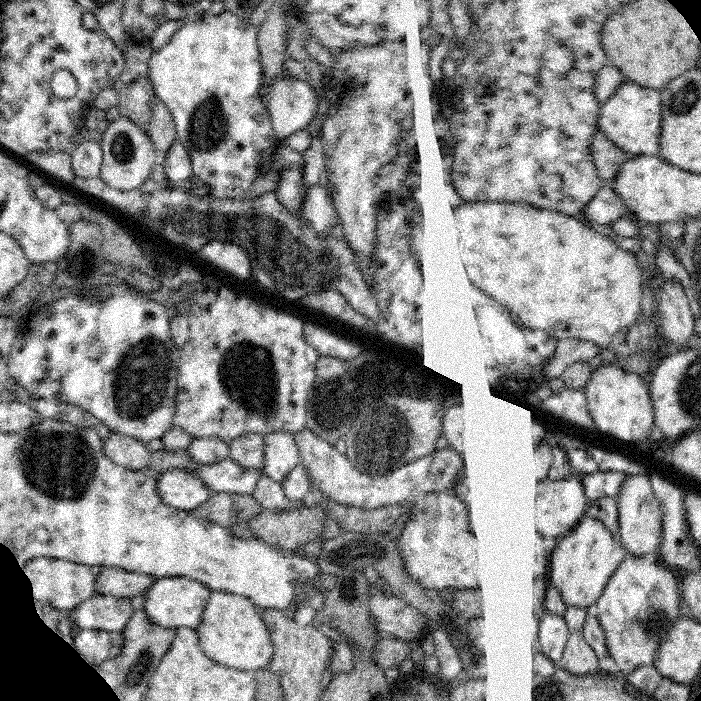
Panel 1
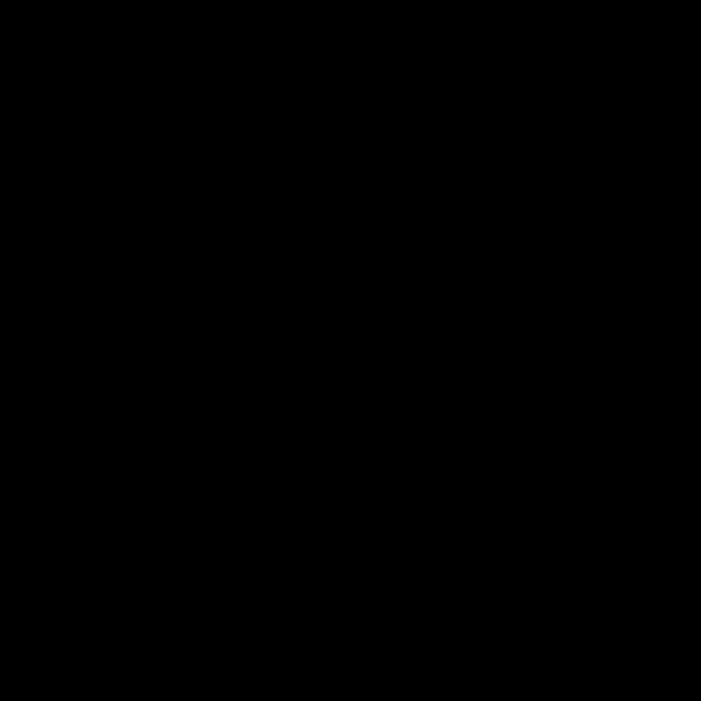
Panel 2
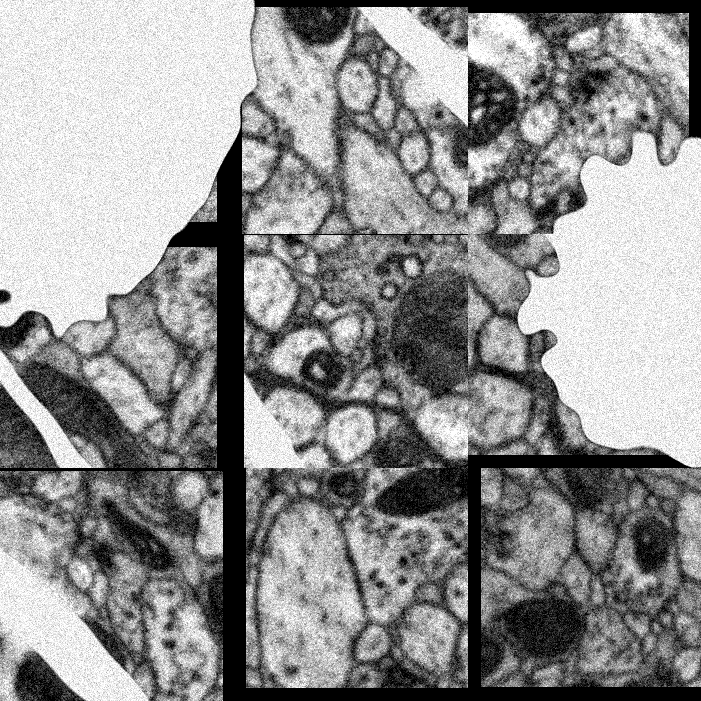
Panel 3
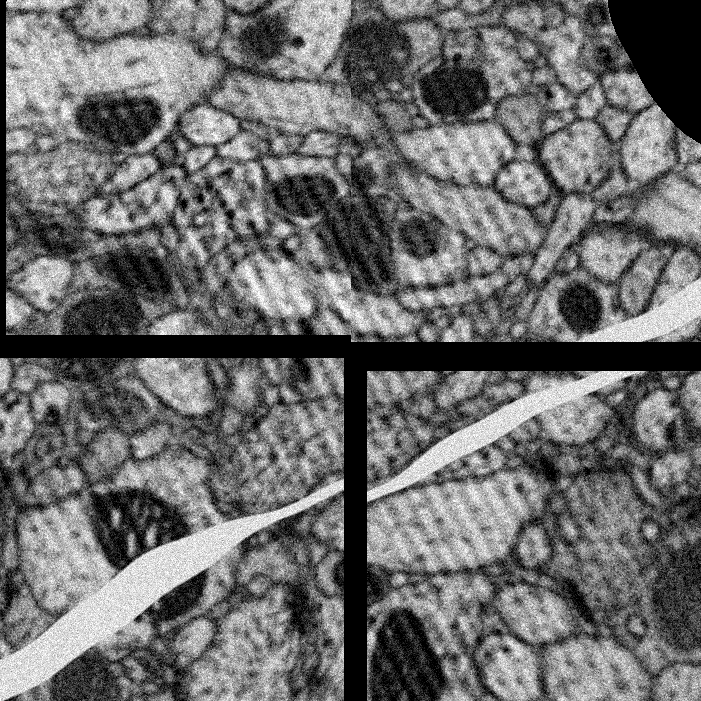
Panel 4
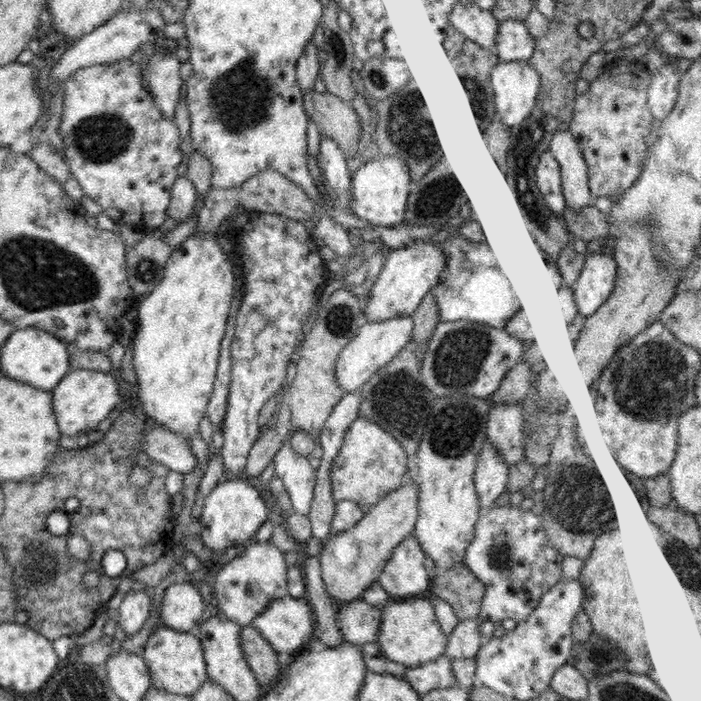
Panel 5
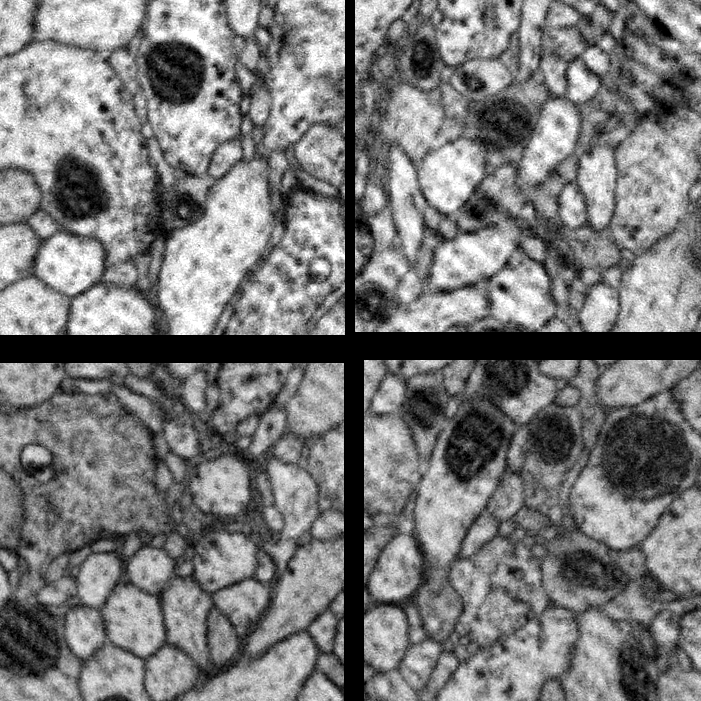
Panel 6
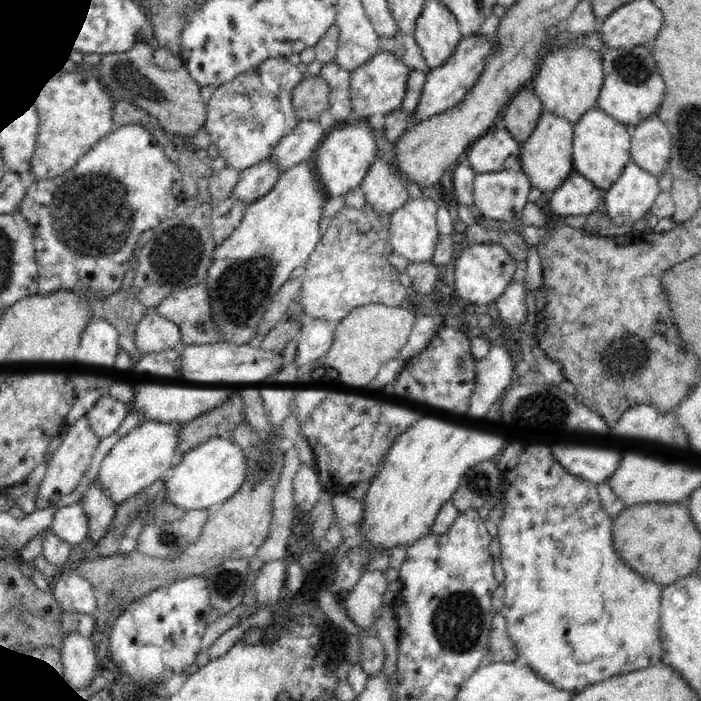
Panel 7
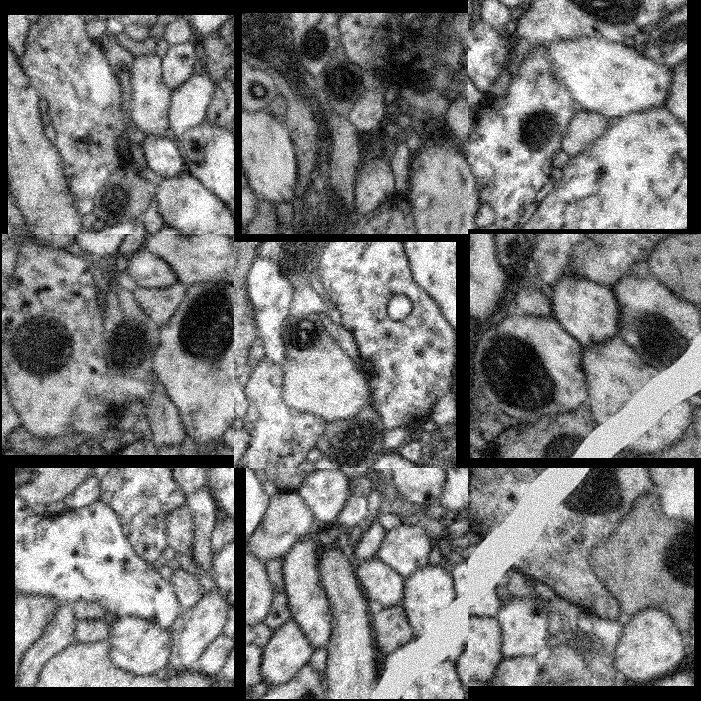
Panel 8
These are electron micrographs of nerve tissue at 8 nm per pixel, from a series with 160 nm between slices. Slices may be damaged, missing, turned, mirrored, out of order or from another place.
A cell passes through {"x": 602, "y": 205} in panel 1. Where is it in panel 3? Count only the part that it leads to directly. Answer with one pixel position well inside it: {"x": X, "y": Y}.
{"x": 373, "y": 644}

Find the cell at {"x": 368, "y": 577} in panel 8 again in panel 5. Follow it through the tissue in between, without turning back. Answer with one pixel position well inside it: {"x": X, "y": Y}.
{"x": 287, "y": 622}

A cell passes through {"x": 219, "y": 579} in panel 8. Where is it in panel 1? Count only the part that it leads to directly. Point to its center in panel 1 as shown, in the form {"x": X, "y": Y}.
{"x": 581, "y": 566}

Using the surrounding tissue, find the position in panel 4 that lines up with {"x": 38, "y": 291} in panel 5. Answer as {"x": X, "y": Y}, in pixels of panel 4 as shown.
{"x": 423, "y": 671}

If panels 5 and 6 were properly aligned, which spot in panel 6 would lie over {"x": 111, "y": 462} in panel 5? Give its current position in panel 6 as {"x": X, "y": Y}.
{"x": 96, "y": 415}

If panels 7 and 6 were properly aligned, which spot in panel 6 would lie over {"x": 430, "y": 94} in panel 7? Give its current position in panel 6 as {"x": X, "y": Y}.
{"x": 319, "y": 637}

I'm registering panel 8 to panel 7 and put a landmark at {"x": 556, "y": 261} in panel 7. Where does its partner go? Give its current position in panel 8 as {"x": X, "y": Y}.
{"x": 469, "y": 510}

